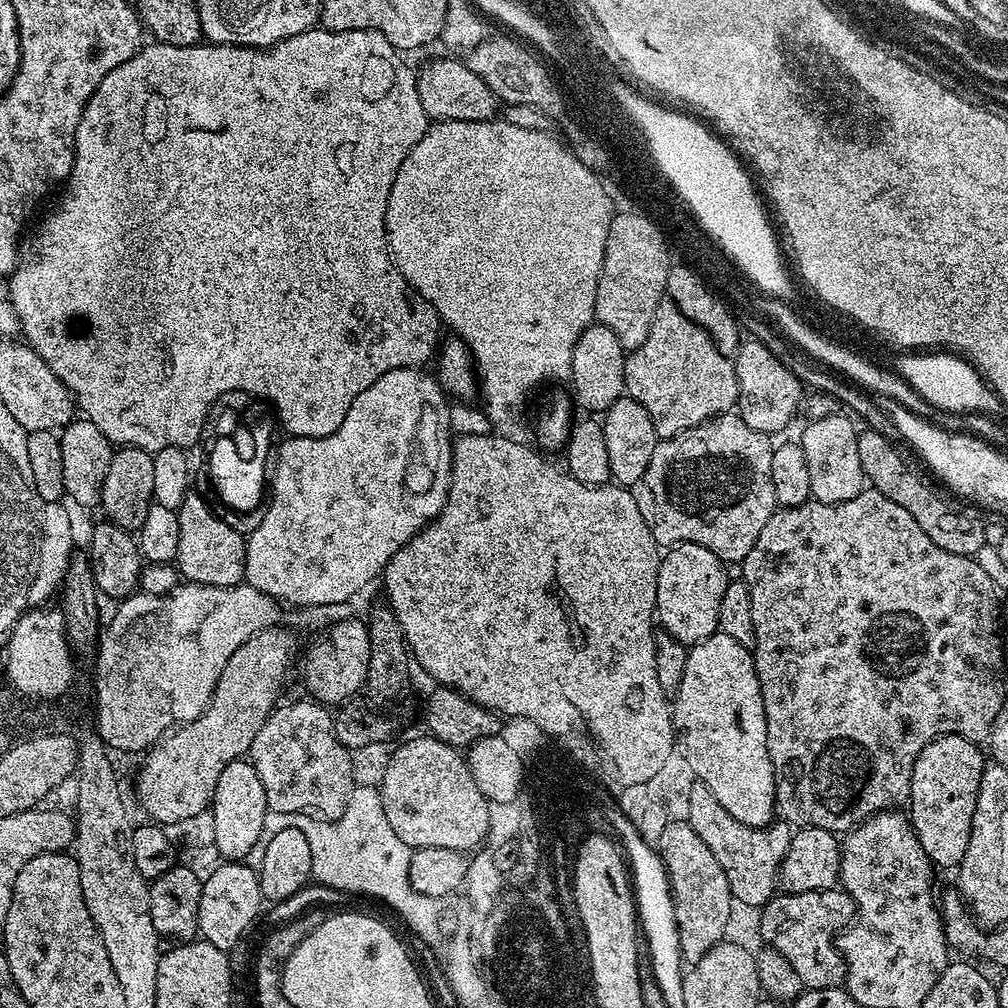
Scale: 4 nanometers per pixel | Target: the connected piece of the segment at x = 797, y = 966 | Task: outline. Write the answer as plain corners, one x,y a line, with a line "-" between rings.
839,887
823,888
822,890
810,890
809,892
784,892
777,894
759,909
760,936
767,947
778,950
790,966
802,978
805,989
810,988
838,988
844,984
846,966
840,951
836,949
836,938
852,923
856,914
856,904
850,898
850,894

